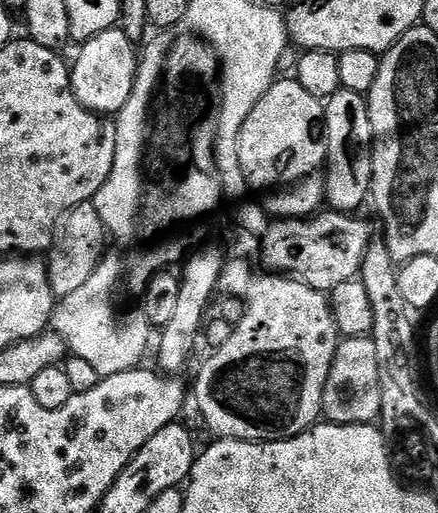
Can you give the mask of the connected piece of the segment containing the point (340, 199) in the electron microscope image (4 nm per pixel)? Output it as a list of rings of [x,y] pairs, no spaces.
[[[341,88],[327,98],[324,116],[328,142],[324,182],[326,201],[335,212],[352,215],[363,201],[369,200],[372,187],[372,124],[367,96]]]

